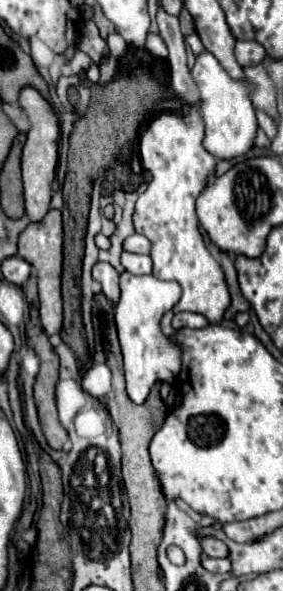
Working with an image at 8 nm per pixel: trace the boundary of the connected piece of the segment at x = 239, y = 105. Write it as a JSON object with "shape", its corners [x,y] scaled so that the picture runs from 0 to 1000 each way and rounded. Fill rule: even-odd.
{"shape":[[[717,86],[710,93],[696,93],[675,127],[703,147],[703,188],[724,205],[717,249],[767,269],[816,269],[816,266],[845,266],[873,259],[908,225],[908,201],[880,168],[901,144],[880,134],[809,130],[809,124],[781,113],[781,107],[739,86]]]}

